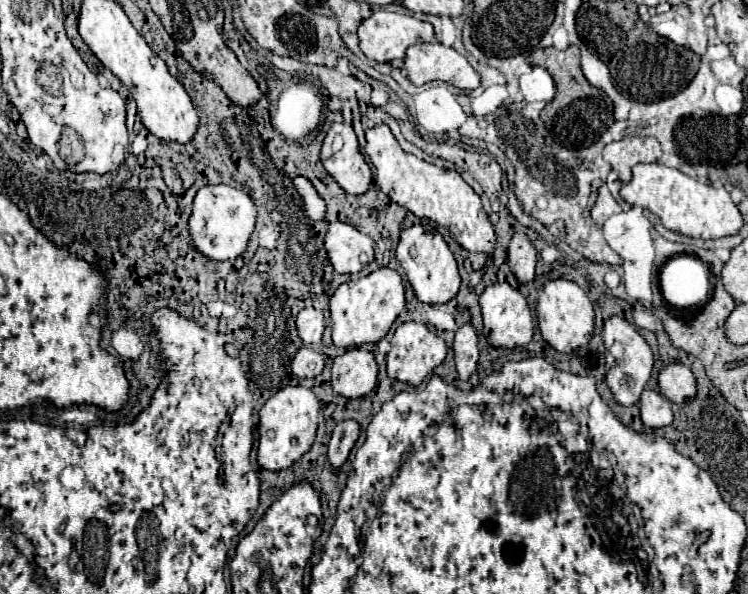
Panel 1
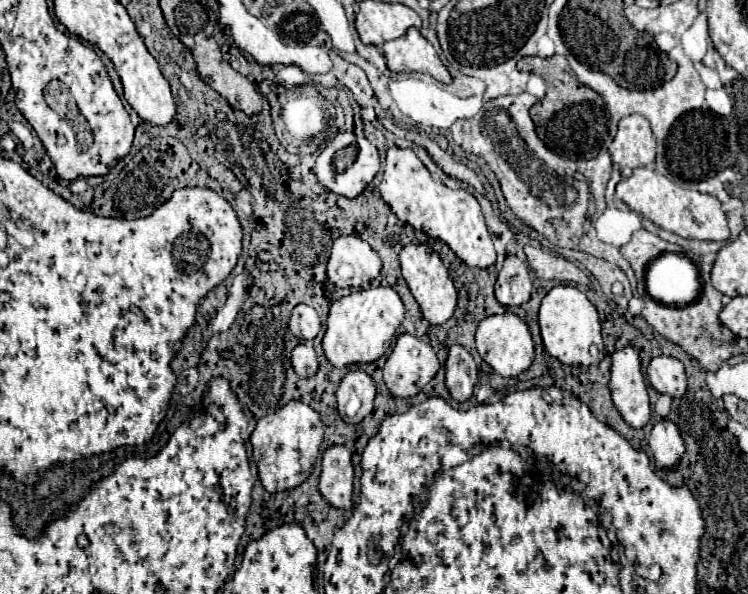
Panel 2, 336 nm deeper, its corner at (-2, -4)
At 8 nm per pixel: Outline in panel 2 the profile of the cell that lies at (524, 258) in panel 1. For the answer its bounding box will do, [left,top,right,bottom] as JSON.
[495,255,533,305]

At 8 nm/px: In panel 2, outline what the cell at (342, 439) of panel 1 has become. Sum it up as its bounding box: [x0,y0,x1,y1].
[319,445,353,509]

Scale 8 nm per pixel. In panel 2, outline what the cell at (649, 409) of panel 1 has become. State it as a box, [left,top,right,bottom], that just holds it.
[649,419,685,467]

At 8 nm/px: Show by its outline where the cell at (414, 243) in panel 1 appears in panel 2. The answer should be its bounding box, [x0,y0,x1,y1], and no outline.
[399,243,457,325]

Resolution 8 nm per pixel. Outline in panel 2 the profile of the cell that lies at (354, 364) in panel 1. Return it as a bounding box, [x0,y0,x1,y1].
[337,369,375,423]

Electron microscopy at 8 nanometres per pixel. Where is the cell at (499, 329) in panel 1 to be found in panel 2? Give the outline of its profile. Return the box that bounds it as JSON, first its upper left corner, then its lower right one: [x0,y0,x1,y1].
[475,311,533,377]

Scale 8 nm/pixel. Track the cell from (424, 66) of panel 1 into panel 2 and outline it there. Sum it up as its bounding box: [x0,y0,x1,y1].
[383,29,451,83]

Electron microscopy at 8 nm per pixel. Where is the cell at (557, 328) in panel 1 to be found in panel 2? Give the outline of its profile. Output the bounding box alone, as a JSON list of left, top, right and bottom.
[539,285,605,365]

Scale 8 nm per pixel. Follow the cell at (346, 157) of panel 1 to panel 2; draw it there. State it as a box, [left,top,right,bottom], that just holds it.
[315,131,379,199]

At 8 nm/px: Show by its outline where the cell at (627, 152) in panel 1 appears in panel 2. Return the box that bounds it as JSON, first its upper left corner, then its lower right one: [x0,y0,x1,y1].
[609,113,655,177]

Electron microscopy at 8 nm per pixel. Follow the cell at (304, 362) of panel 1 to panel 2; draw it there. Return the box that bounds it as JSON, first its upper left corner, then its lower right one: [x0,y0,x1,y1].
[291,343,317,377]

